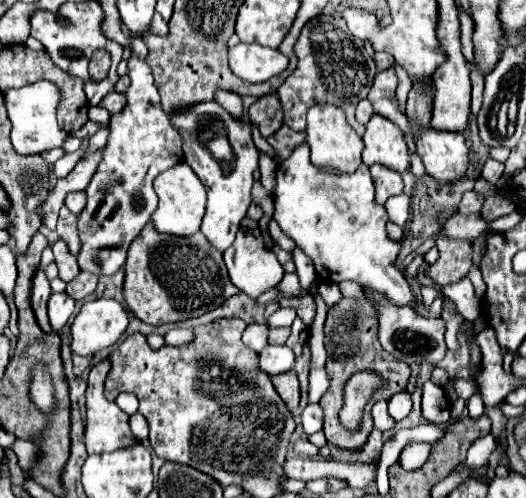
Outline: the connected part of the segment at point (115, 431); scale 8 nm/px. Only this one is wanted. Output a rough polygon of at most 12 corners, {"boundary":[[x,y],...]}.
{"boundary":[[108,358],[92,366],[86,388],[86,450],[138,444],[128,414],[104,398]]}

